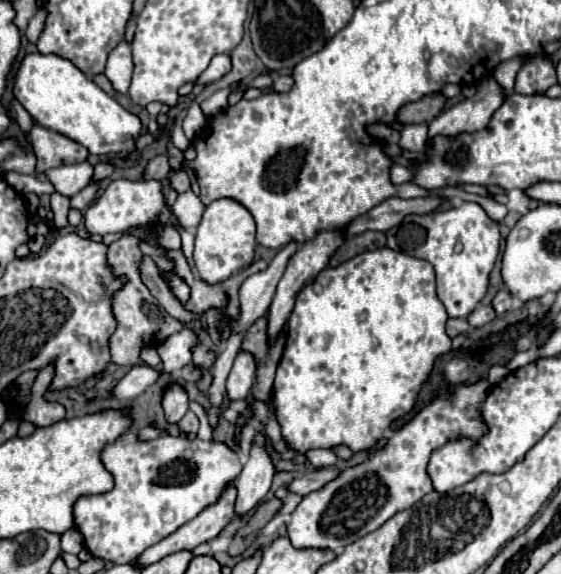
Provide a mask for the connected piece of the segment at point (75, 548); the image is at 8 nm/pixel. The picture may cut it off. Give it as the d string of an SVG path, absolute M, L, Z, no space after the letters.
M76 527L68 529L64 535L62 535L62 551L64 553L74 553L78 555L84 547L84 537L80 535L80 531L76 531Z

